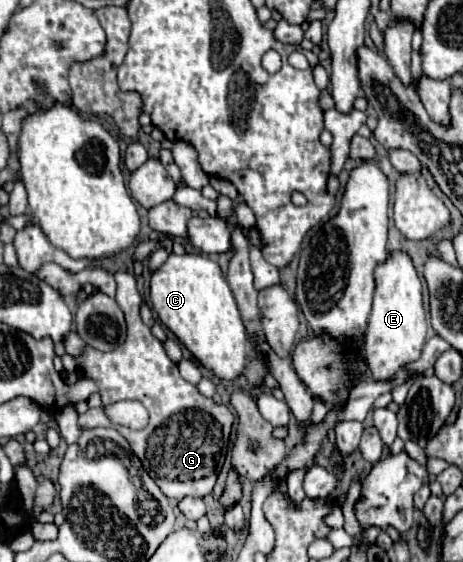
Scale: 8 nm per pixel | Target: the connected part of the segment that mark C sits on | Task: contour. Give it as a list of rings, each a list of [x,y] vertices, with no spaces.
[[[170,254],[166,264],[152,274],[150,302],[158,318],[176,338],[220,380],[236,380],[244,372],[248,340],[234,294],[220,266],[202,254]]]

